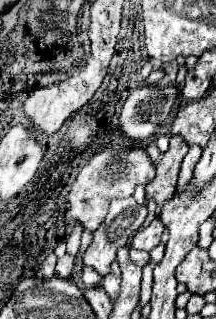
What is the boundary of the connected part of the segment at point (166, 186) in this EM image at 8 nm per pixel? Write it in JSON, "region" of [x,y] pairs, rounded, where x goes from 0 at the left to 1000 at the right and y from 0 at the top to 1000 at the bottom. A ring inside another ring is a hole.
{"region":[[[792,436],[782,473],[745,486],[745,505],[727,517],[727,549],[718,561],[671,586],[671,618],[681,630],[718,630],[727,655],[718,674],[745,668],[745,649],[764,630],[782,630],[810,611],[810,580],[819,580],[819,549],[847,492],[866,486],[875,461],[838,436]]]}

